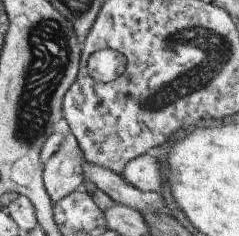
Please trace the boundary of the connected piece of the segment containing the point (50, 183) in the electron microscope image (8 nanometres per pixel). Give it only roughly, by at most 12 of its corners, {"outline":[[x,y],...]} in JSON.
{"outline":[[68,132],[44,163],[54,203],[81,189],[85,157]]}

